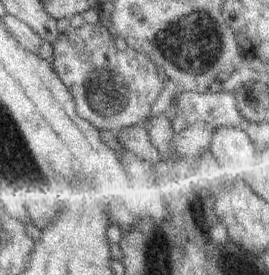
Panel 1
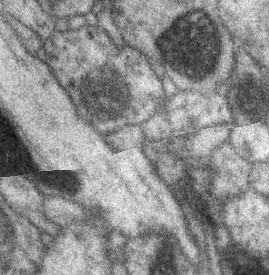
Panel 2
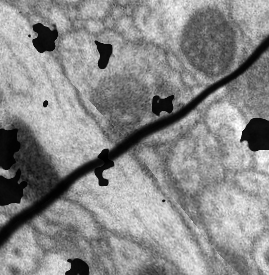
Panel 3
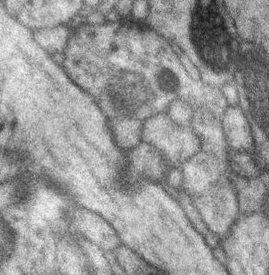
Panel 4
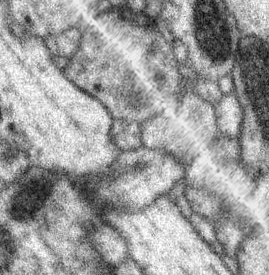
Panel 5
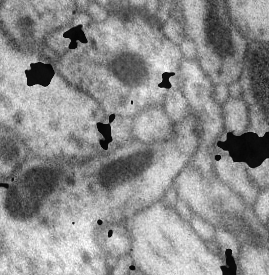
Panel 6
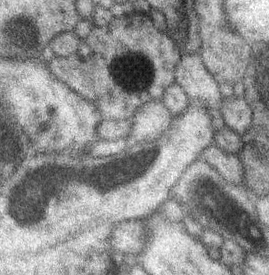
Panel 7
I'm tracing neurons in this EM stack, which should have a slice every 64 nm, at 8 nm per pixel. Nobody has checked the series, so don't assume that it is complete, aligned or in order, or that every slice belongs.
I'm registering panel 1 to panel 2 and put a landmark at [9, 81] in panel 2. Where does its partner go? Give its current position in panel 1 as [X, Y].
[13, 79]

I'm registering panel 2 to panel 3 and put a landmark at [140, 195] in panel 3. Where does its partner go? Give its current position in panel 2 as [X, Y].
[156, 198]

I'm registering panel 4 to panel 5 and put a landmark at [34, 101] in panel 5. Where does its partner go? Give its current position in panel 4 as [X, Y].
[29, 94]

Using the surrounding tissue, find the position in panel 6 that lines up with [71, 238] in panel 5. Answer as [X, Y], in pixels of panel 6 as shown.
[66, 233]

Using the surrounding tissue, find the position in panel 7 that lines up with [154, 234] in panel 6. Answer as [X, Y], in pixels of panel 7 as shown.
[157, 235]

